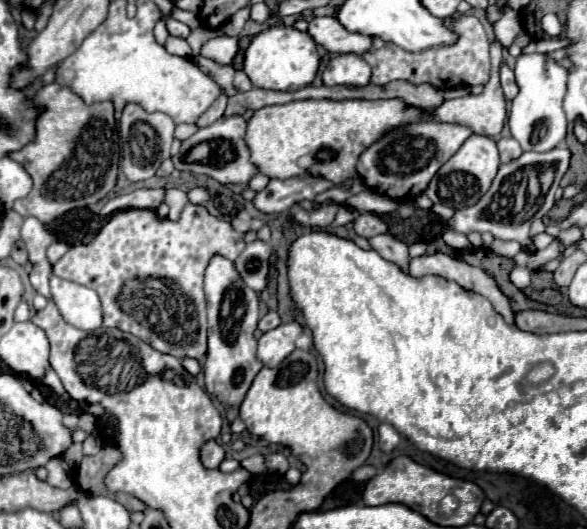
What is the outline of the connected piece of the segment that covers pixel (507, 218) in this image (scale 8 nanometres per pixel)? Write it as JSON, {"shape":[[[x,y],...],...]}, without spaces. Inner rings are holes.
{"shape":[[[557,145],[553,151],[547,151],[547,153],[533,153],[533,151],[523,153],[519,159],[501,165],[497,177],[493,179],[491,189],[473,207],[457,211],[453,215],[453,219],[447,221],[447,225],[463,235],[467,235],[471,231],[479,231],[479,233],[489,231],[489,233],[493,233],[495,239],[519,241],[527,251],[535,251],[537,247],[531,243],[531,237],[529,237],[531,221],[539,211],[549,211],[554,206],[556,189],[560,187],[560,181],[568,170],[570,161],[571,151],[567,145]],[[537,163],[549,163],[549,165],[555,163],[555,169],[557,169],[553,184],[546,195],[541,189],[529,189],[529,177],[525,175],[525,169],[531,165],[537,165]],[[543,201],[548,201],[548,207],[547,205],[543,207]]]}

